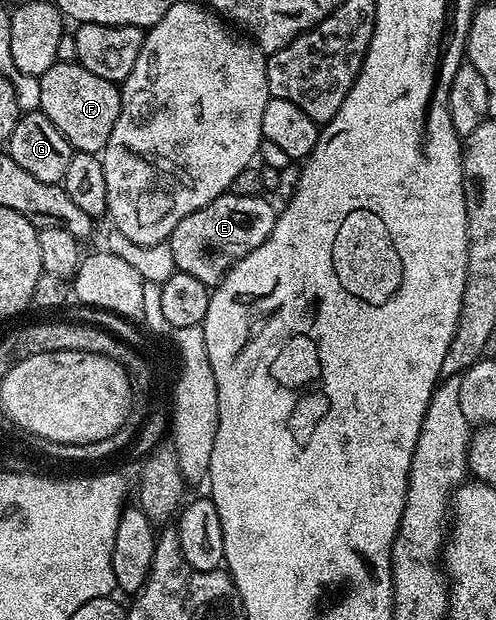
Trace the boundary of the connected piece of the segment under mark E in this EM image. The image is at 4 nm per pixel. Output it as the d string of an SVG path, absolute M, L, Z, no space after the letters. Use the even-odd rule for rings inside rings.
M220 195L203 209L183 217L183 221L179 221L179 225L175 225L169 235L167 242L171 247L176 270L191 274L206 285L220 283L240 259L259 249L259 245L271 237L271 229L275 229L278 214L278 208L273 208L261 195Z

